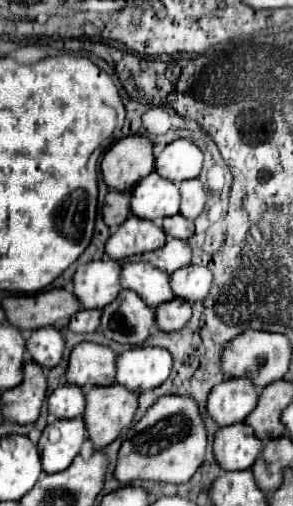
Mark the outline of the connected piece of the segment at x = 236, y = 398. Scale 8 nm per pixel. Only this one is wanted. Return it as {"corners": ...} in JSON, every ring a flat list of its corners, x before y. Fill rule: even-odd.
{"corners":[[229,378,215,386,207,398,207,410,219,426,237,424,251,414,259,402,259,390,247,378]]}

